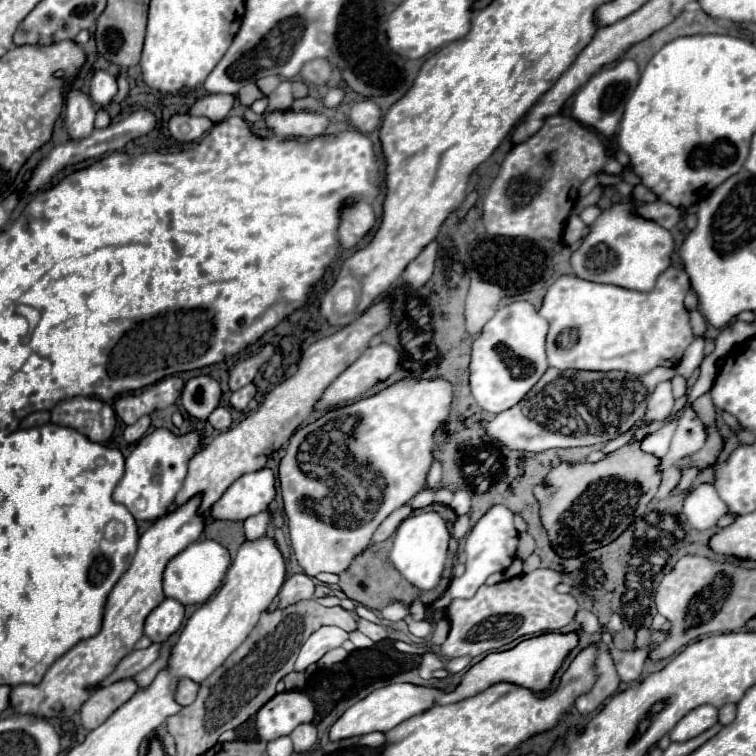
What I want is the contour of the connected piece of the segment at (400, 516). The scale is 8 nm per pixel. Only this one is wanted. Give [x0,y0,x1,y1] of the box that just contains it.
[374,505,412,543]

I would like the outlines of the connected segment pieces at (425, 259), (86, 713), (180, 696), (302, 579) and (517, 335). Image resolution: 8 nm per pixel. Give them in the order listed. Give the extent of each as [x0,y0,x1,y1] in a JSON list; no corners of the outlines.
[[402,241,436,287],[80,679,138,731],[174,679,200,707],[276,573,314,609],[470,301,548,415]]

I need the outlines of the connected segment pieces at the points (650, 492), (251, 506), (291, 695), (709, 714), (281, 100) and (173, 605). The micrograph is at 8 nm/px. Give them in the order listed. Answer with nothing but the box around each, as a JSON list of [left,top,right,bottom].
[[534,443,660,559],[210,467,274,521],[256,691,314,741],[670,705,718,741],[268,81,294,113],[144,599,184,643]]

